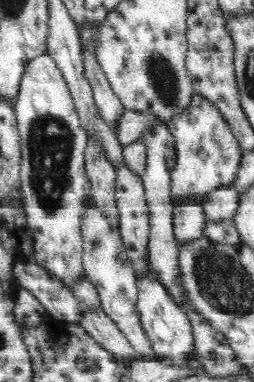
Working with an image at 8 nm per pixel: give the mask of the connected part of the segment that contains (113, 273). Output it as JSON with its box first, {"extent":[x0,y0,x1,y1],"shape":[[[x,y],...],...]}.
{"extent":[81,199,155,360],"shape":[[[92,199],[86,202],[81,220],[81,235],[83,236],[83,266],[85,276],[96,288],[100,297],[103,312],[106,313],[131,342],[136,351],[136,360],[152,360],[155,352],[141,325],[140,313],[137,311],[139,288],[132,271],[132,263],[126,257],[125,246],[118,227],[112,227],[102,211],[94,205]]]}

